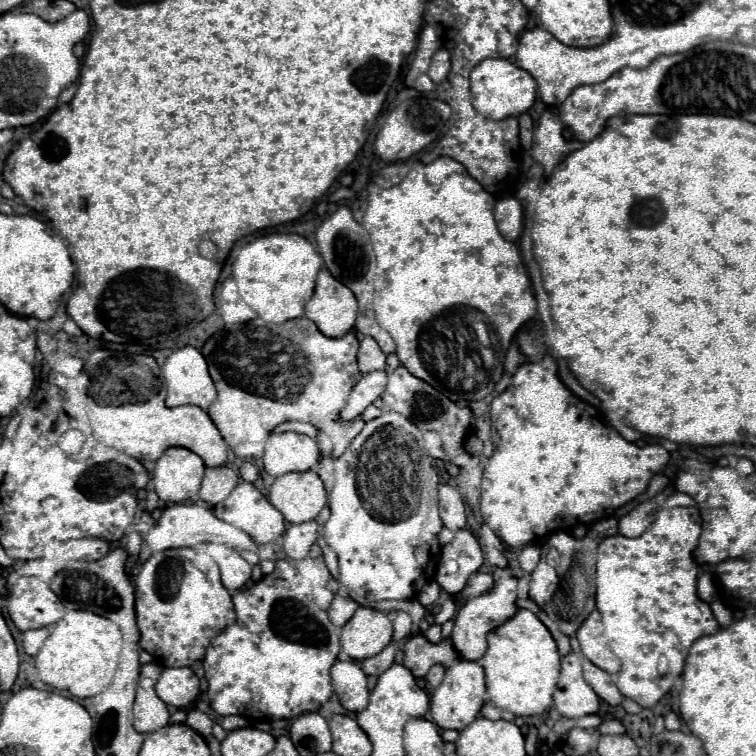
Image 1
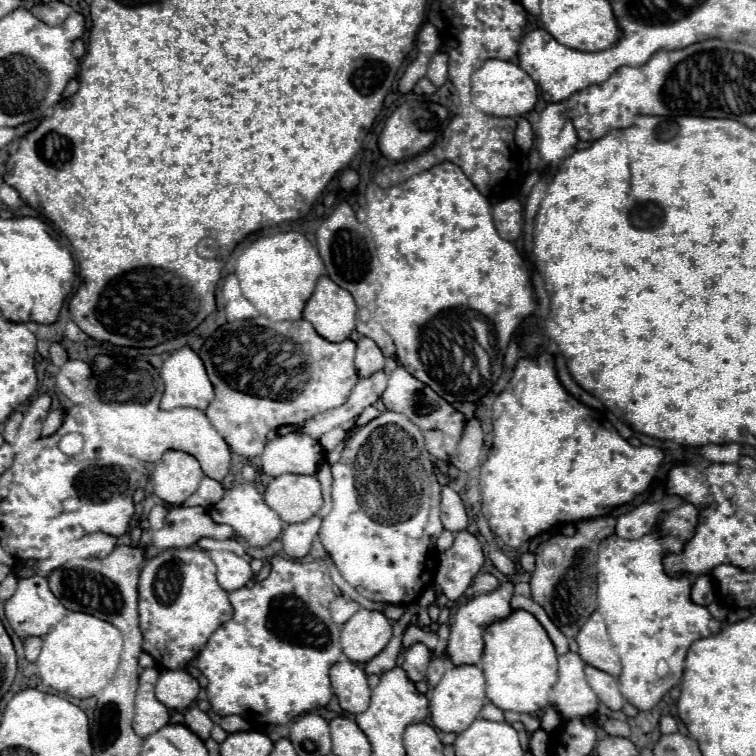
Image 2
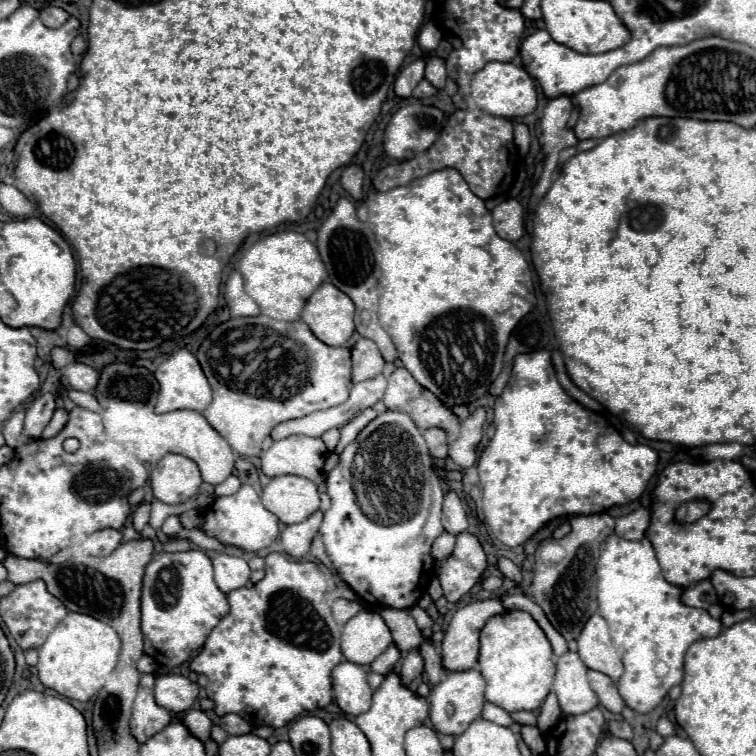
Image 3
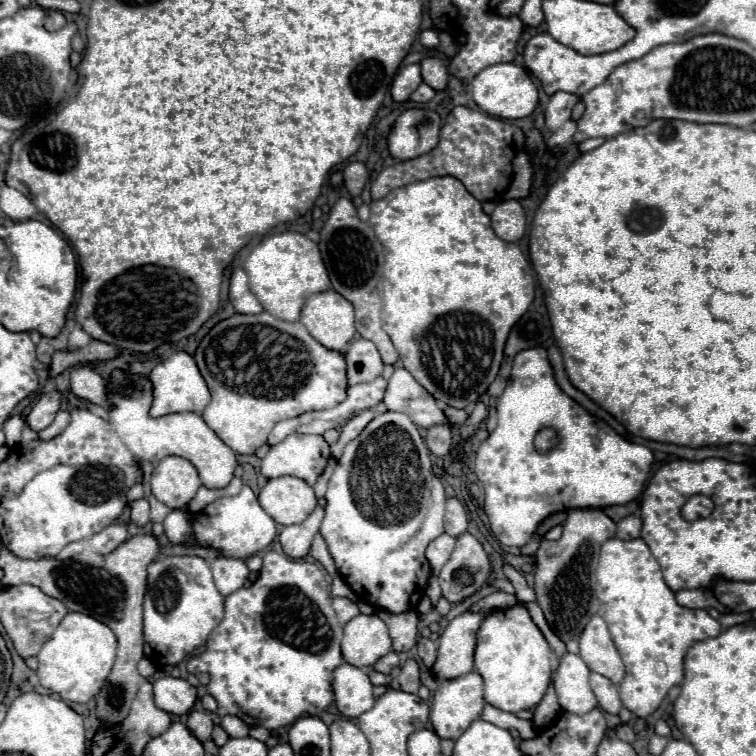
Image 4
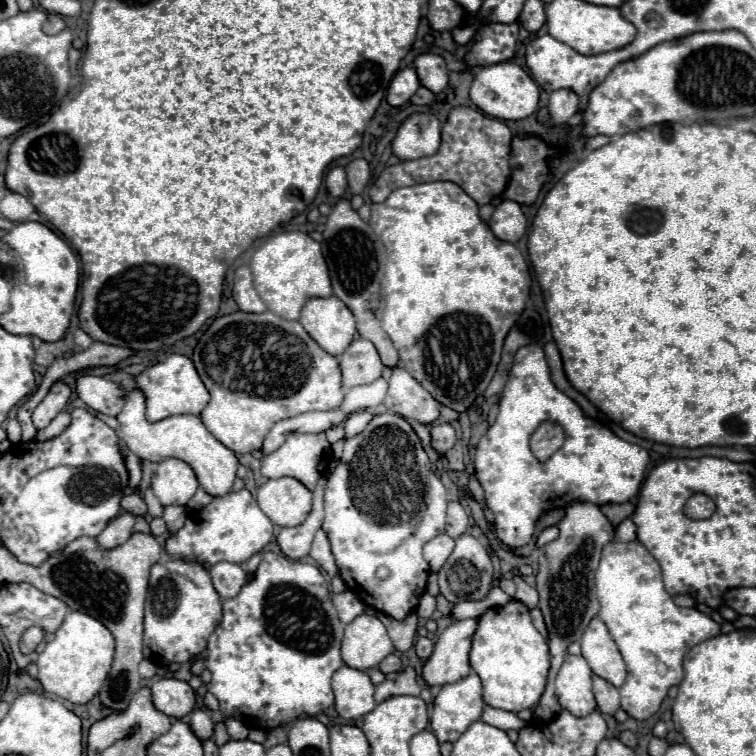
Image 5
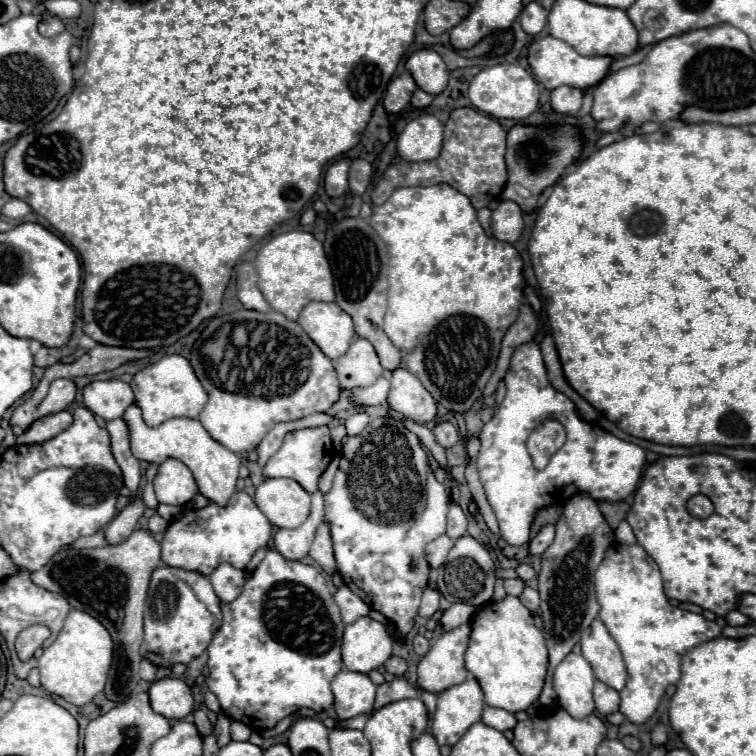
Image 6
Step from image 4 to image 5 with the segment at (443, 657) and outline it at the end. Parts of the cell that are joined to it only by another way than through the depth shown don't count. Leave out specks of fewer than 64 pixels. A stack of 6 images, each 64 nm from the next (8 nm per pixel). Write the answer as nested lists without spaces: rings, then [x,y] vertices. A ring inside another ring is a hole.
[[[468,618],[452,622],[436,640],[432,656],[422,666],[422,678],[428,686],[444,686],[462,680],[470,672],[468,652],[478,620]]]

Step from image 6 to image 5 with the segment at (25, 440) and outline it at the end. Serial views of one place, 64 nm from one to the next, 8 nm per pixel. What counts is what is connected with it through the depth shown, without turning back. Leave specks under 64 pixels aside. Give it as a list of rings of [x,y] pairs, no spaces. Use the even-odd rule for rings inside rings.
[[[60,412],[46,428],[38,430],[36,440],[50,440],[50,438],[56,438],[60,432],[64,432],[64,428],[66,428],[70,422],[72,422],[70,412]]]

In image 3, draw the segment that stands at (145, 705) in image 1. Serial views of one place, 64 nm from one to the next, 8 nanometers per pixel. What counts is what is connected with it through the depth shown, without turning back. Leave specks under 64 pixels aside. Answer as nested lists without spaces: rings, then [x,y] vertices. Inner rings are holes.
[[[144,674],[140,680],[138,696],[134,700],[134,708],[132,708],[130,732],[132,736],[136,736],[140,744],[144,744],[156,732],[162,732],[172,722],[172,714],[154,702],[152,686],[154,686],[154,676]]]

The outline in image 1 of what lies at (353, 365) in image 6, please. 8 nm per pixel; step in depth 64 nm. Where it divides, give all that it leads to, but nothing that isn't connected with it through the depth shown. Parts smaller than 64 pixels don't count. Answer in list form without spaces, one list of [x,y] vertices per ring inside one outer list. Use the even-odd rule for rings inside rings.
[[[360,336],[360,348],[358,348],[358,370],[362,374],[368,374],[372,370],[382,370],[386,364],[386,354],[380,350],[374,338]]]

